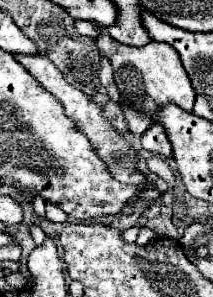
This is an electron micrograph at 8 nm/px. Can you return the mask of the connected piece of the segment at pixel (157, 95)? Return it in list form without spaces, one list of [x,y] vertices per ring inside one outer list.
[[[105,30],[97,38],[97,48],[113,64],[115,84],[121,92],[123,106],[139,108],[141,112],[147,112],[147,116],[151,116],[153,120],[155,120],[155,116],[159,116],[159,108],[163,108],[163,104],[177,104],[183,110],[193,112],[195,90],[191,86],[191,80],[183,68],[183,62],[179,60],[179,54],[175,52],[175,48],[171,48],[169,44],[163,44],[163,42],[149,42],[143,48],[125,46],[125,44],[111,40],[111,36],[107,36]]]

